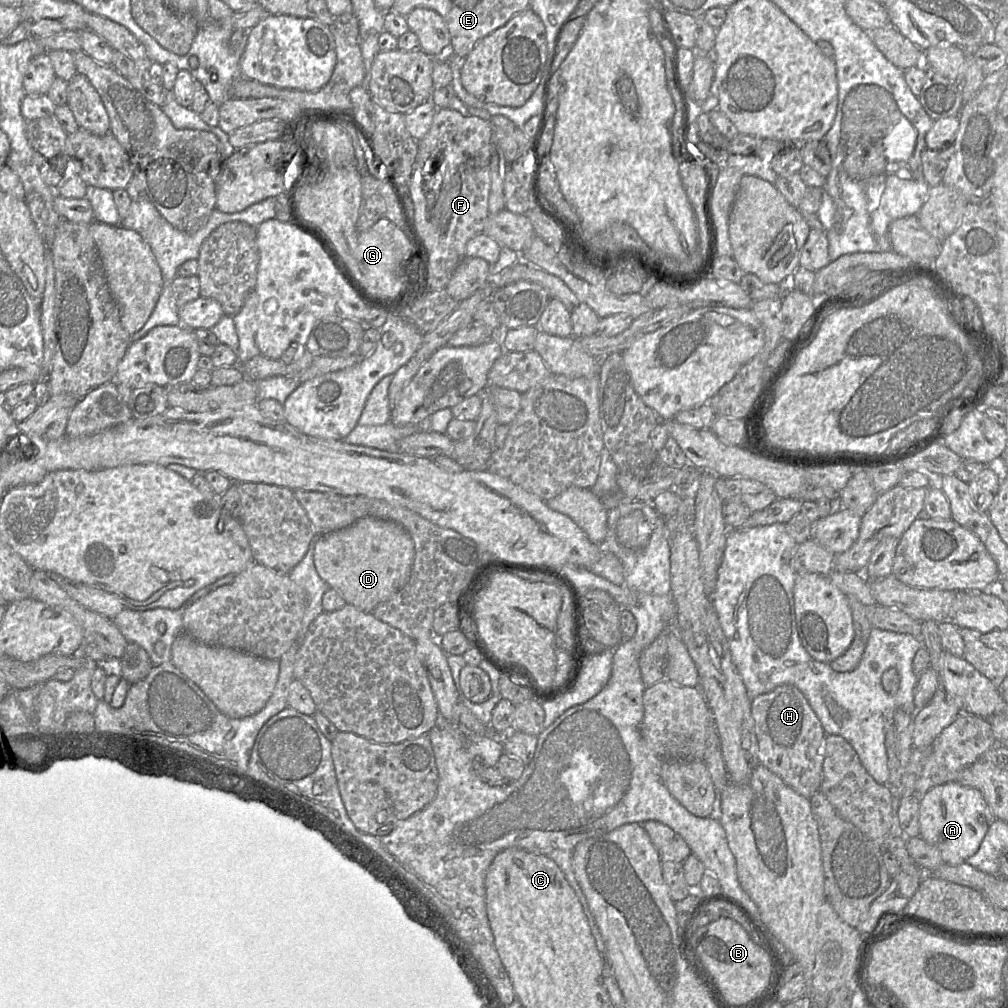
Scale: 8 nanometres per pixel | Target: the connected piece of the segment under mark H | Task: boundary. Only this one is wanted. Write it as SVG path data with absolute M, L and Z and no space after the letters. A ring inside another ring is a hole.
M792 684L777 686L751 700L751 715L754 720L754 732L758 743L759 763L780 777L795 792L807 799L811 798L821 787L824 759L823 739L826 734L804 694Z

